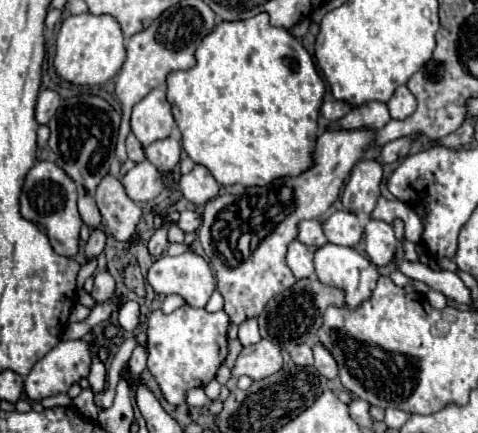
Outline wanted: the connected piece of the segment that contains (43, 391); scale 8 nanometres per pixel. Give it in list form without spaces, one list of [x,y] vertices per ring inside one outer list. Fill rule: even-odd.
[[[84,339],[76,341],[60,341],[48,355],[44,355],[24,379],[24,391],[30,401],[42,401],[46,397],[54,397],[66,393],[72,385],[78,385],[82,379],[90,375],[92,367],[92,343]]]

